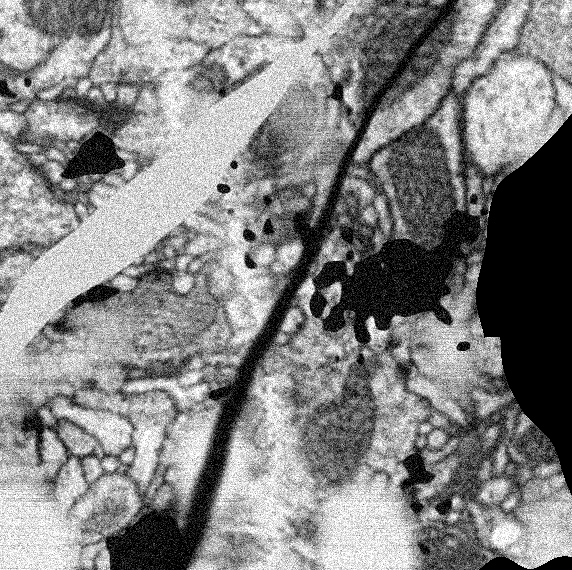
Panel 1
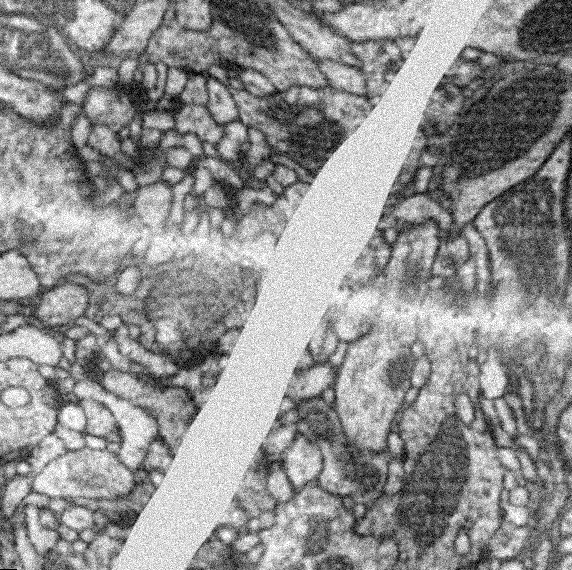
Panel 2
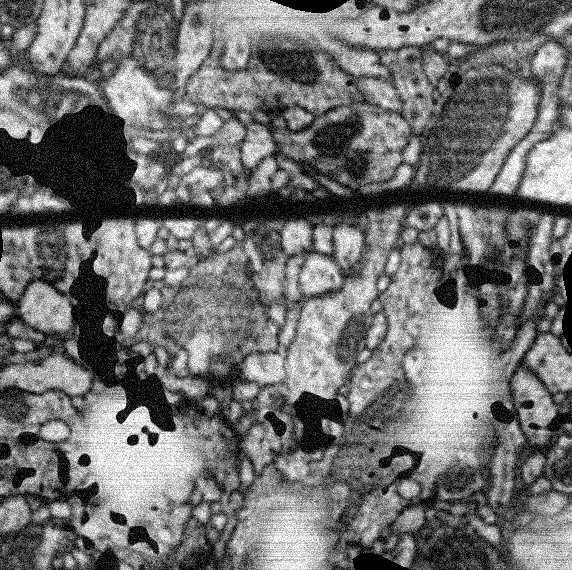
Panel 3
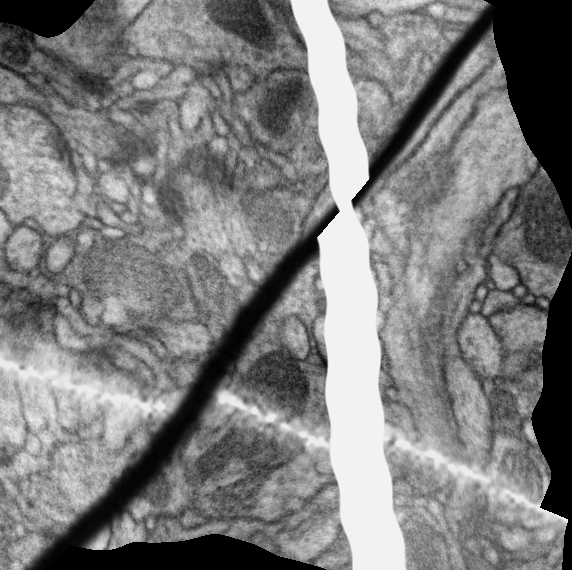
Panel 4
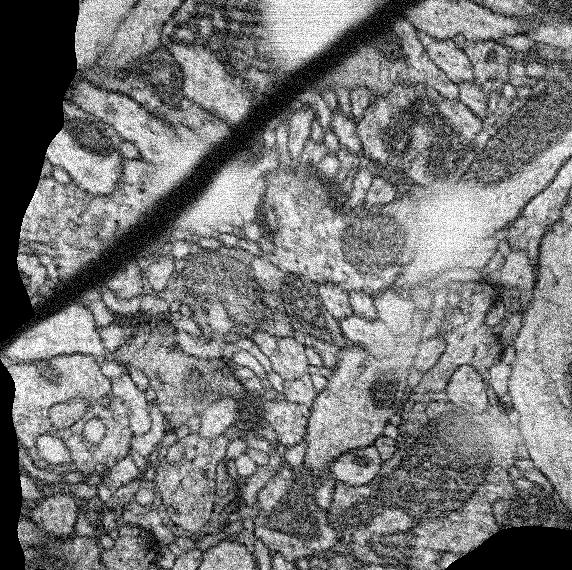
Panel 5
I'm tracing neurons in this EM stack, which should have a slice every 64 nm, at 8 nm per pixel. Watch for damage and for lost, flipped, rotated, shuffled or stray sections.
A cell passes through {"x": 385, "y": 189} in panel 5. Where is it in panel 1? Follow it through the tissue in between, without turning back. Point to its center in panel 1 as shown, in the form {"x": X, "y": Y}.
{"x": 261, "y": 189}

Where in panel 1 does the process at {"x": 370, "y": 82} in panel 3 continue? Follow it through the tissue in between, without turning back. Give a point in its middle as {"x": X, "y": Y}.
{"x": 272, "y": 17}

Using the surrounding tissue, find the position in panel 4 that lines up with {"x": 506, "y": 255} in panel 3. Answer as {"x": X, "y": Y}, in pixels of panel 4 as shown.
{"x": 436, "y": 250}

